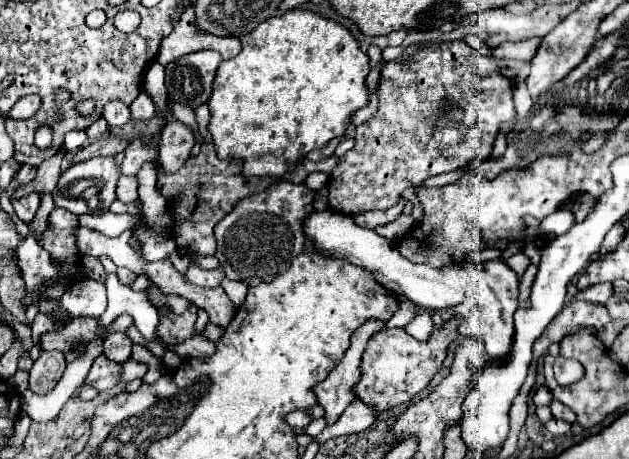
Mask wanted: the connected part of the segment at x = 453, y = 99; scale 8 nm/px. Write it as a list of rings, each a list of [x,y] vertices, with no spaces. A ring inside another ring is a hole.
[[[445,41],[445,43],[437,43],[437,45],[427,45],[423,49],[417,49],[415,45],[409,45],[403,55],[399,59],[395,59],[393,63],[385,63],[383,67],[383,79],[381,79],[381,85],[379,85],[379,111],[375,117],[371,117],[369,121],[365,121],[363,125],[359,125],[355,129],[355,147],[351,151],[347,151],[343,157],[339,157],[339,163],[337,167],[331,171],[329,175],[329,205],[339,211],[339,213],[347,213],[347,215],[357,215],[357,213],[363,213],[363,211],[369,211],[369,209],[389,209],[393,205],[397,205],[397,201],[401,199],[401,193],[403,189],[407,187],[417,187],[421,185],[427,177],[433,177],[433,175],[439,175],[439,173],[447,173],[447,171],[455,171],[459,167],[463,167],[465,163],[473,161],[473,159],[487,159],[491,155],[491,149],[493,149],[493,143],[495,143],[495,137],[499,133],[499,127],[501,123],[505,121],[511,121],[515,117],[515,107],[513,107],[513,99],[511,99],[511,91],[513,91],[513,81],[505,79],[499,75],[499,69],[493,61],[489,61],[487,57],[479,55],[475,49],[471,49],[465,41]],[[403,57],[411,57],[409,63],[401,63]],[[479,99],[479,115],[467,115],[465,109]],[[441,105],[451,105],[451,113],[447,113],[447,117],[443,117],[443,121],[431,121],[431,113],[435,113],[435,107]],[[423,121],[431,121],[431,125],[423,125]]]

